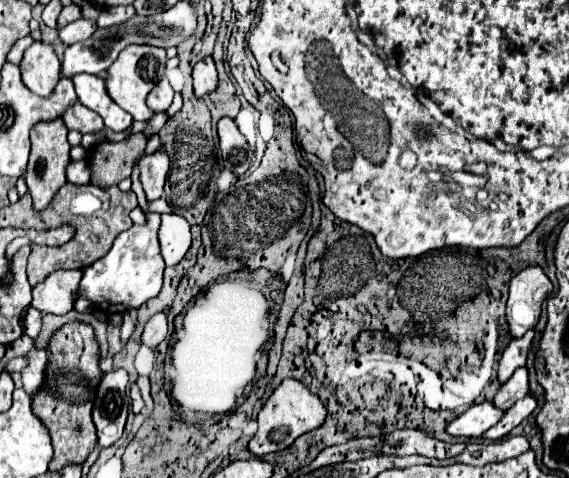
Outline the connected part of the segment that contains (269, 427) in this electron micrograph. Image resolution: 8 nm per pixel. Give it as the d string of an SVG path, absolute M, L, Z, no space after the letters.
M287 378L283 380L273 394L269 396L269 400L265 402L265 406L261 408L261 412L257 414L257 422L259 422L259 430L257 434L251 438L249 442L249 450L255 456L265 456L269 452L279 452L285 450L287 446L291 446L295 442L295 438L299 438L305 432L311 432L315 428L319 428L325 422L327 410L319 400L319 396L315 396L307 386L303 386L299 380L295 378Z

